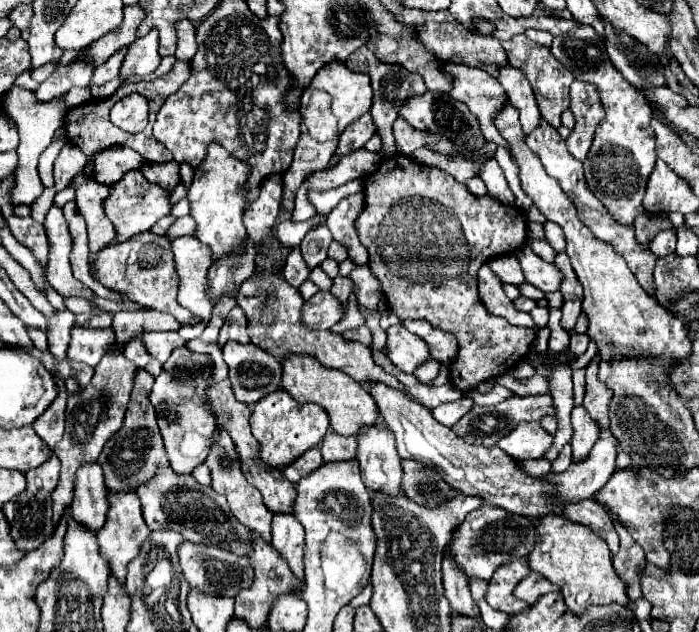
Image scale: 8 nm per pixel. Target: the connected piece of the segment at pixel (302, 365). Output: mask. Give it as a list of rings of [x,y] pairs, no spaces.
[[[301,356],[301,358],[289,358],[289,362],[283,362],[281,388],[289,392],[291,398],[297,400],[299,404],[319,404],[327,412],[333,432],[337,432],[339,436],[359,436],[361,428],[379,424],[381,414],[371,394],[359,382],[353,382],[353,378],[349,378],[347,374],[329,370],[321,366],[315,358]]]

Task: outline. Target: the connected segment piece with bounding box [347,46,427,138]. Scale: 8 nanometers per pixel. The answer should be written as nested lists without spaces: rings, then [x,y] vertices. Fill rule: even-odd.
[[[367,46],[357,48],[347,58],[347,66],[349,66],[349,70],[365,72],[365,74],[371,76],[371,86],[373,86],[371,114],[373,114],[373,122],[377,126],[377,134],[381,138],[383,138],[383,126],[391,126],[395,122],[395,118],[397,118],[397,106],[401,106],[401,102],[405,102],[405,98],[411,98],[413,94],[423,94],[427,90],[425,84],[423,84],[423,78],[419,74],[411,74],[403,66],[397,66],[397,64],[381,62]]]

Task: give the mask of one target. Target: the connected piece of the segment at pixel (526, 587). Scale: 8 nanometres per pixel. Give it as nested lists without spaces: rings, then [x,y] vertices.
[[[529,572],[529,574],[515,586],[513,594],[515,594],[519,600],[523,600],[523,602],[527,602],[527,604],[531,606],[533,602],[537,602],[539,596],[543,596],[543,594],[547,594],[547,592],[555,592],[555,590],[557,590],[557,586],[553,586],[553,584],[551,584],[549,580],[545,580],[541,574]]]

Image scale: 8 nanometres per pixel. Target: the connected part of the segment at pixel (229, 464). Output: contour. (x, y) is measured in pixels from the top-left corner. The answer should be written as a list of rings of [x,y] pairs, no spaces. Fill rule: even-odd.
[[[221,430],[221,438],[217,440],[217,444],[211,446],[209,458],[207,458],[207,466],[211,470],[211,478],[213,478],[213,490],[223,494],[229,502],[229,508],[233,510],[233,514],[237,516],[239,522],[243,522],[247,528],[251,528],[253,532],[257,532],[265,542],[271,542],[271,518],[273,512],[267,510],[267,506],[263,504],[261,492],[257,492],[253,486],[249,486],[245,482],[245,476],[241,476],[241,466],[237,466],[237,452],[233,450],[233,440],[229,438],[229,434],[225,430]]]

